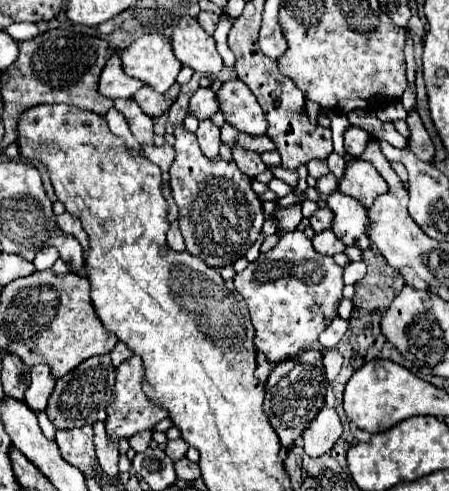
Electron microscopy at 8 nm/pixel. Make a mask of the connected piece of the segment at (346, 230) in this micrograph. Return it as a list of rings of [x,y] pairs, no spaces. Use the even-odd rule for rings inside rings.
[[[334,191],[326,197],[326,207],[334,213],[332,231],[344,245],[358,249],[370,247],[368,235],[364,233],[364,225],[368,225],[368,215],[360,201]]]

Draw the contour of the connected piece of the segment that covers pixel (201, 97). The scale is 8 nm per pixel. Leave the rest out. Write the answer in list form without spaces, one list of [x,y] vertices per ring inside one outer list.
[[[198,89],[192,99],[190,99],[190,107],[188,113],[194,115],[198,121],[210,119],[216,113],[216,93],[210,89]]]

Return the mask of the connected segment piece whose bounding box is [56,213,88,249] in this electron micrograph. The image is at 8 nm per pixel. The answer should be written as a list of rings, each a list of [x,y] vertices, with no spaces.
[[[64,213],[64,215],[58,215],[58,217],[56,217],[56,223],[58,223],[58,229],[60,229],[62,233],[76,237],[76,239],[80,241],[82,249],[88,249],[88,235],[84,233],[84,229],[82,229],[80,221],[76,221],[76,217]]]

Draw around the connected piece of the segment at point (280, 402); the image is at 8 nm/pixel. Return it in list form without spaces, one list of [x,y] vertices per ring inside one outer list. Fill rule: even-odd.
[[[316,349],[306,351],[290,361],[284,361],[284,365],[274,367],[266,385],[264,411],[268,413],[282,447],[292,447],[296,437],[300,437],[300,433],[308,427],[308,421],[312,421],[312,417],[316,417],[316,413],[324,407],[326,383],[328,381],[322,367],[322,353]]]

